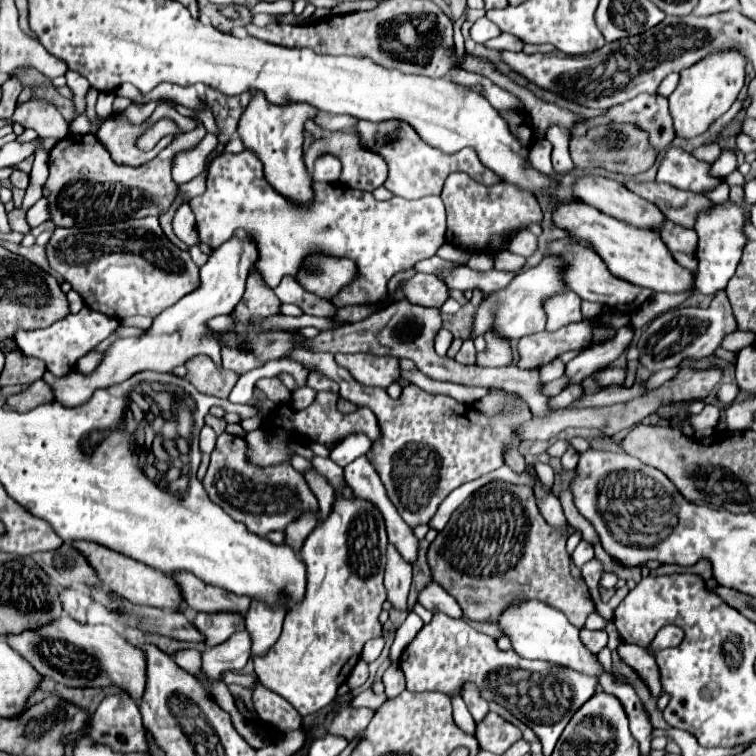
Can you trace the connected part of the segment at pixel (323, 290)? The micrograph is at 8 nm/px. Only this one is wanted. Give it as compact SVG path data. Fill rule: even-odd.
M311 255L301 265L297 273L297 283L323 299L333 301L333 295L341 291L345 283L351 283L357 277L357 265L351 259L333 259L331 255Z

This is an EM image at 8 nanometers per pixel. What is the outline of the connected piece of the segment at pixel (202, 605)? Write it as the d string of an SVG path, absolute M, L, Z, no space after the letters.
M177 571L171 577L177 581L183 593L183 601L195 611L235 611L245 615L249 609L251 599L247 595L233 595L229 591L221 591L221 587L209 587L207 583L201 583L201 579L197 579L195 575L185 575L183 571Z

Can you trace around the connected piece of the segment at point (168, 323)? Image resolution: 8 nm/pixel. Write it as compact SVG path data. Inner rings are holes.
M237 231L233 239L225 241L221 247L215 247L209 255L209 261L201 267L201 287L195 289L193 293L185 295L179 303L173 307L165 309L161 315L153 319L153 325L139 337L129 337L129 339L119 339L115 341L101 365L89 373L81 375L77 371L65 375L65 377L53 377L49 371L43 375L43 381L47 381L53 391L55 399L63 403L65 407L77 407L85 403L95 389L99 387L111 387L117 385L131 375L153 369L153 371L171 371L177 365L183 365L187 359L193 355L205 353L213 359L213 363L221 369L221 347L215 343L211 337L211 331L207 329L207 321L215 315L225 315L231 313L233 307L241 301L245 293L245 281L249 275L249 269L257 261L257 247L253 239L245 235L245 231Z

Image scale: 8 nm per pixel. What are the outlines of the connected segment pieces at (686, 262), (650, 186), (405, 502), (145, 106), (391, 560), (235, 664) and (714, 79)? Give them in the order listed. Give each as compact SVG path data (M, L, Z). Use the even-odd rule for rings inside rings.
M671 253L671 255L673 255L673 259L679 265L683 265L685 269L689 269L691 273L697 271L697 259L695 259L695 255L685 255L685 253Z
M627 181L625 187L629 191L633 191L635 195L643 197L645 201L653 203L659 207L661 213L665 213L665 219L683 225L683 227L693 227L695 219L697 219L697 211L711 207L713 203L693 191L681 191L673 185L665 185L665 183L637 183L637 181Z
M295 349L291 359L303 363L311 371L319 371L325 377L341 385L339 395L355 405L369 407L381 427L381 439L371 445L367 459L373 463L381 477L391 503L397 507L409 527L429 523L439 503L459 485L479 479L489 471L503 465L505 445L517 447L513 439L513 427L531 419L531 411L521 399L515 405L503 407L493 417L477 415L471 405L459 403L449 395L427 393L417 385L403 389L399 399L391 399L381 387L365 387L357 383L349 371L339 367L331 353L313 353L309 349Z
M151 101L151 103L141 103L141 105L137 105L137 103L131 103L125 111L123 111L123 115L129 119L129 121L133 121L133 123L143 123L151 113L153 113L153 109L157 107L157 101Z
M389 545L387 569L385 569L385 589L387 589L387 601L399 611L407 611L409 585L411 585L411 567L397 553L397 549Z
M239 631L225 643L203 653L203 671L209 679L219 681L223 671L239 671L251 657L251 639L247 631Z
M719 51L717 55L707 55L701 59L701 63L681 71L681 81L669 95L669 113L673 117L677 137L701 135L719 115L723 115L733 105L745 85L745 65L747 59L739 51Z

